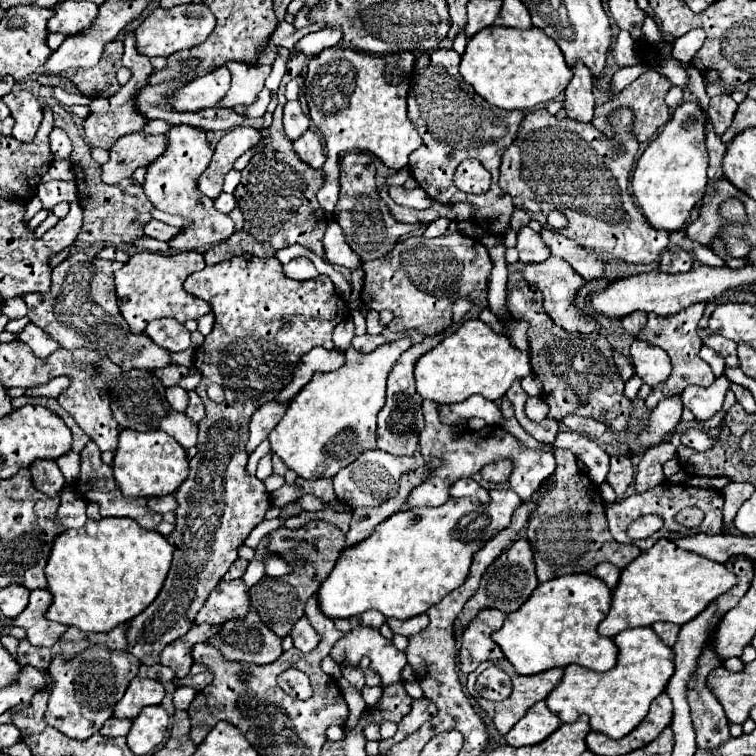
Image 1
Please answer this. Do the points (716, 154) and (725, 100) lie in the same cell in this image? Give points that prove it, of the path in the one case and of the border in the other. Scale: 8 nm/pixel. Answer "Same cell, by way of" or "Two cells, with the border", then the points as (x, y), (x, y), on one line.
Two cells, with the border (707, 119), (710, 120), (710, 122), (712, 122), (712, 124), (714, 125), (717, 135), (721, 136)

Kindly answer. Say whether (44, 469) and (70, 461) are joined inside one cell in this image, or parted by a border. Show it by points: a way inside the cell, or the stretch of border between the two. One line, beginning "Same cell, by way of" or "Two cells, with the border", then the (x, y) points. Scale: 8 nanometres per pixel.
Two cells, with the border (56, 460), (57, 465), (61, 470), (61, 473), (63, 473), (63, 477), (65, 478), (67, 487)

